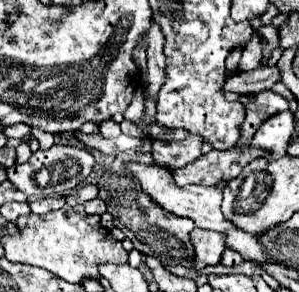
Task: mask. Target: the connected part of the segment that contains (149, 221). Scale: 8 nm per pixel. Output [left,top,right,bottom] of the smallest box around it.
[98,144,194,268]

